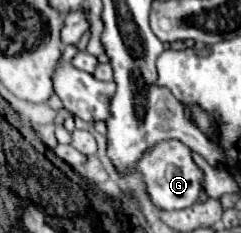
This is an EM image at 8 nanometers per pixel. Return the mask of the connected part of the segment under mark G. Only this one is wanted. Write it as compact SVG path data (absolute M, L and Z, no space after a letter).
M169 140L169 142L157 144L151 152L147 152L139 160L137 168L143 174L145 184L147 184L147 192L151 196L151 202L157 208L161 208L161 210L181 210L181 208L193 206L199 200L201 184L203 184L205 174L195 164L191 148L187 144L183 144L181 140Z

